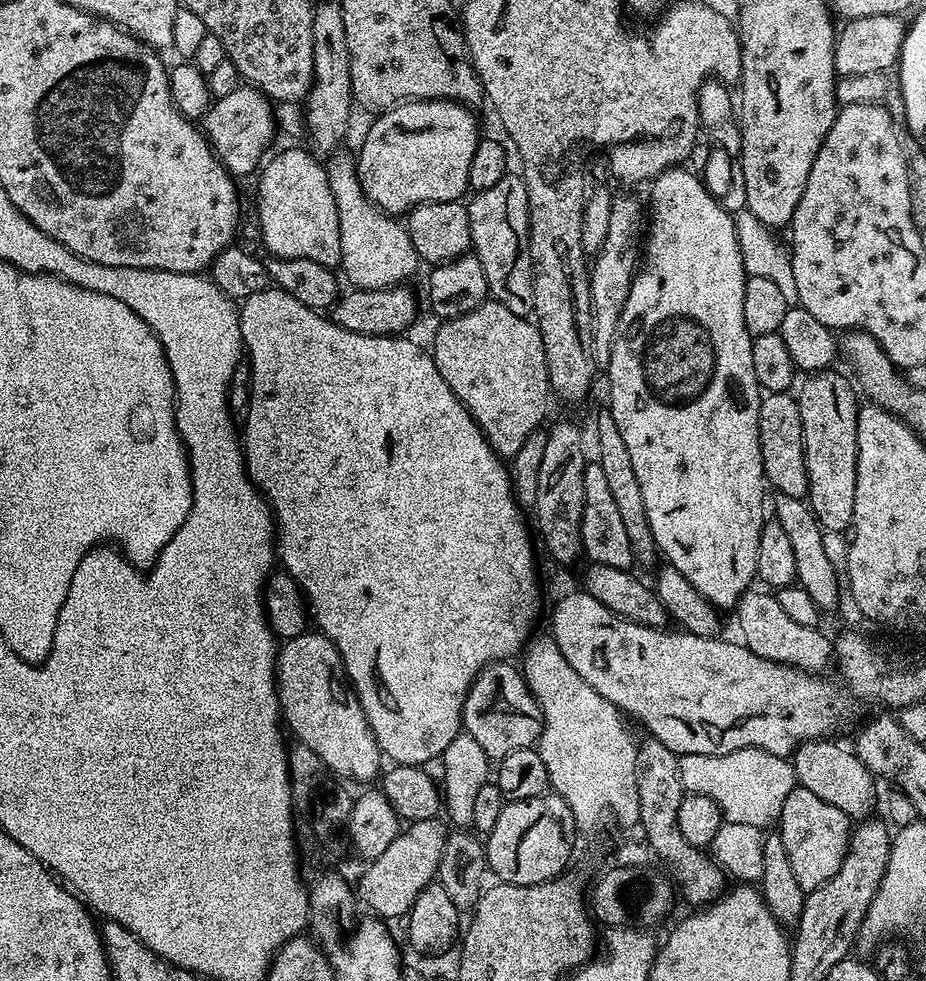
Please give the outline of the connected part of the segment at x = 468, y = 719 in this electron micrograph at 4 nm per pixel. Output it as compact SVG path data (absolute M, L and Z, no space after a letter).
M501 662L499 664L488 664L474 678L464 703L464 718L462 721L463 731L488 755L489 761L498 762L506 758L513 750L531 748L540 739L540 732L544 729L544 715L540 709L540 703L534 698L530 686L524 681L523 671L515 668L515 663Z

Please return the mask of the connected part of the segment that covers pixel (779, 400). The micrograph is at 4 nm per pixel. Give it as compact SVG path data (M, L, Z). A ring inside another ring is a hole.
M791 391L769 392L760 401L758 410L758 434L760 435L760 449L762 450L762 466L764 479L769 485L777 489L779 495L804 500L808 494L808 470L804 457L804 439L802 438L802 414L800 401Z

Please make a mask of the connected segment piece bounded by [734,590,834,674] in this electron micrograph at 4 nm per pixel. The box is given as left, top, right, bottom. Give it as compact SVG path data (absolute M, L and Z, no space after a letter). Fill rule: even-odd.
M749 590L742 594L734 609L736 620L740 623L740 632L744 647L749 648L754 654L766 658L770 662L787 664L790 668L797 668L802 672L813 674L823 673L823 668L834 660L834 644L831 639L820 633L819 627L798 626L778 606L775 595L768 590L756 592Z

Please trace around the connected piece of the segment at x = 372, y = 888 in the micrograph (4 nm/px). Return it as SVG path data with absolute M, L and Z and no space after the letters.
M439 819L435 820L413 820L367 865L368 869L360 876L360 890L358 886L358 900L361 905L369 908L367 910L373 917L383 918L385 921L392 922L395 916L400 918L407 917L408 911L412 909L414 898L422 894L422 890L437 879L439 870L439 860L442 858L443 846L446 837L446 829L440 825Z

